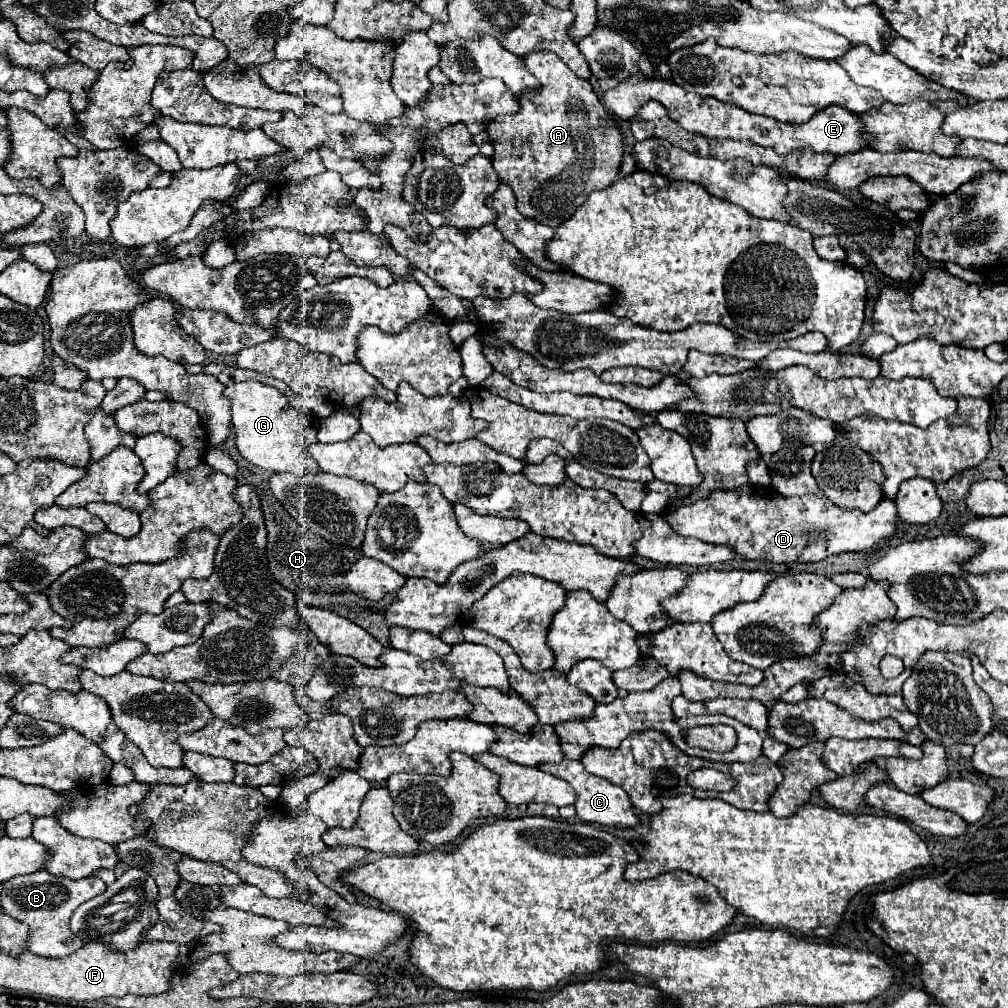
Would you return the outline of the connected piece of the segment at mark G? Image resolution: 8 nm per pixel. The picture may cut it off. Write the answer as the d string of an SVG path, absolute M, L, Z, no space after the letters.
M242 381L228 385L224 389L224 395L232 403L236 447L244 459L272 473L320 473L316 459L308 451L308 447L316 443L318 429L306 415L290 407L278 389L258 381Z

